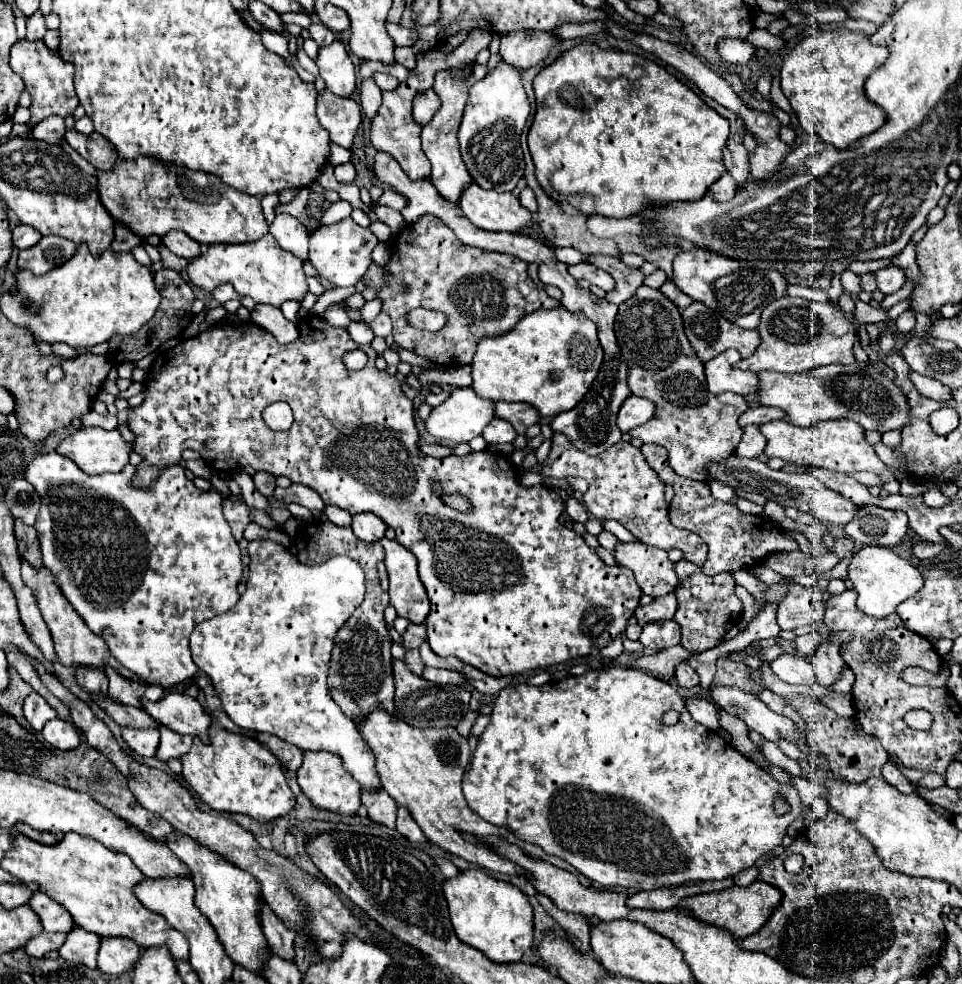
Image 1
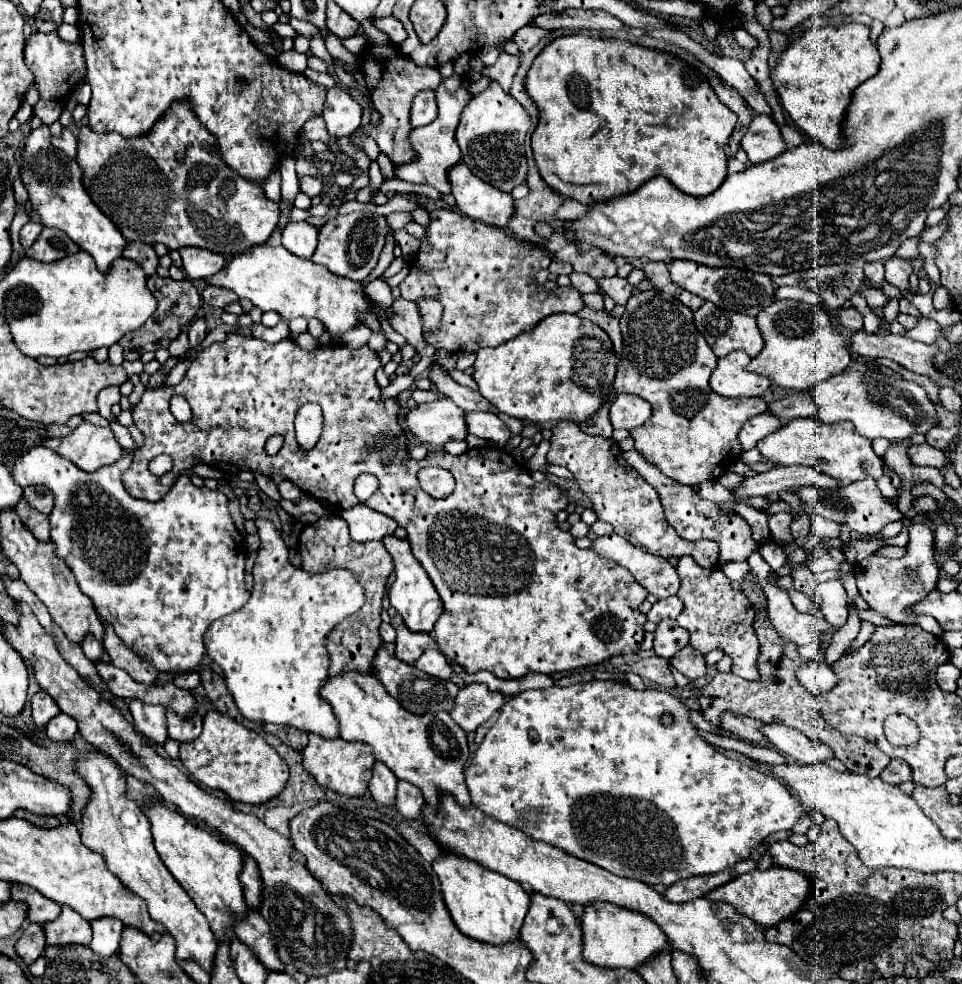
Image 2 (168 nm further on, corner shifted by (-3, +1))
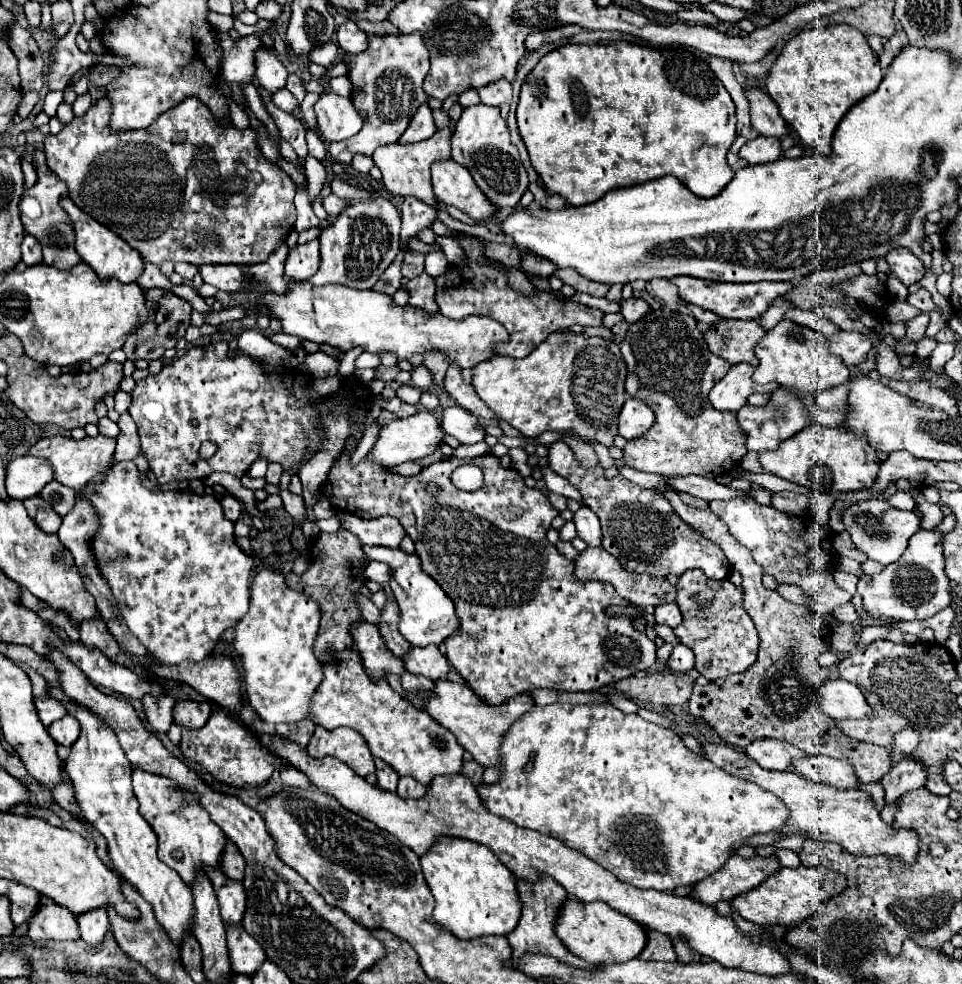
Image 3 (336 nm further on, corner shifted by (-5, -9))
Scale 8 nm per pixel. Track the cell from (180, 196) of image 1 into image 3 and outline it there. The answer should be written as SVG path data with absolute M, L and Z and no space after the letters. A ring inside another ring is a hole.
M101 97L97 105L93 105L87 115L83 117L75 117L69 125L65 125L61 129L59 135L49 135L45 137L45 155L47 155L47 165L49 169L67 183L69 189L69 197L73 199L73 203L77 207L81 207L85 213L89 213L93 219L97 219L99 223L103 223L105 227L109 227L113 233L117 233L121 239L125 239L135 251L139 251L139 255L147 261L147 263L157 263L161 265L163 261L171 261L171 263L193 263L193 265L201 265L201 263L233 263L233 265L255 265L255 263L263 263L269 253L281 243L281 239L285 237L285 233L289 231L289 227L295 223L295 207L293 207L293 197L297 187L293 185L293 181L289 179L289 175L277 167L275 163L267 161L259 149L257 149L257 133L249 127L245 131L235 129L233 125L229 125L227 121L217 123L215 117L211 115L211 111L199 101L199 99L185 99L183 103L179 103L177 107L165 111L163 115L159 115L157 121L151 123L151 127L141 129L141 131L119 131L117 135L113 135L109 131L109 99ZM199 193L203 197L203 205L199 211L193 211L189 201L191 197Z

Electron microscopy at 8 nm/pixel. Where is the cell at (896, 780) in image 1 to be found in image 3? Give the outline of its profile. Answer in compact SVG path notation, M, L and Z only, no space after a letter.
M901 759L893 765L893 769L881 779L885 789L885 801L891 803L901 797L905 791L913 791L925 785L925 769L921 763L913 763L911 759Z

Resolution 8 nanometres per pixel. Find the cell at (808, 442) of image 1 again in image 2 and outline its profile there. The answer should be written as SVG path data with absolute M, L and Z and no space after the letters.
M819 417L793 419L779 431L761 439L757 443L757 449L765 459L777 465L807 465L817 469L819 473L825 473L833 479L845 479L849 483L867 477L879 479L883 475L883 459L873 453L871 441L857 435L853 425L847 421L827 425L821 423Z

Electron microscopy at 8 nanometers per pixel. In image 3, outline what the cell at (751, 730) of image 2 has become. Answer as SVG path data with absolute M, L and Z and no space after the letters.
M755 739L747 745L745 753L765 769L785 771L793 757L805 757L805 753L783 739Z

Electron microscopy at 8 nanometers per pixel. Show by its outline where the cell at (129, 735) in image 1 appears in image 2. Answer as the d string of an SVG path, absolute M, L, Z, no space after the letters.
M129 701L129 709L135 721L135 729L151 741L163 745L167 739L165 709L161 705L147 705L143 701Z

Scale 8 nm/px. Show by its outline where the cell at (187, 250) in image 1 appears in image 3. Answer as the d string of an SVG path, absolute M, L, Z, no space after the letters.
M201 265L199 267L199 275L203 277L203 283L209 283L213 287L217 287L219 291L225 293L235 293L243 287L245 281L245 273L241 267L233 267L233 265Z

